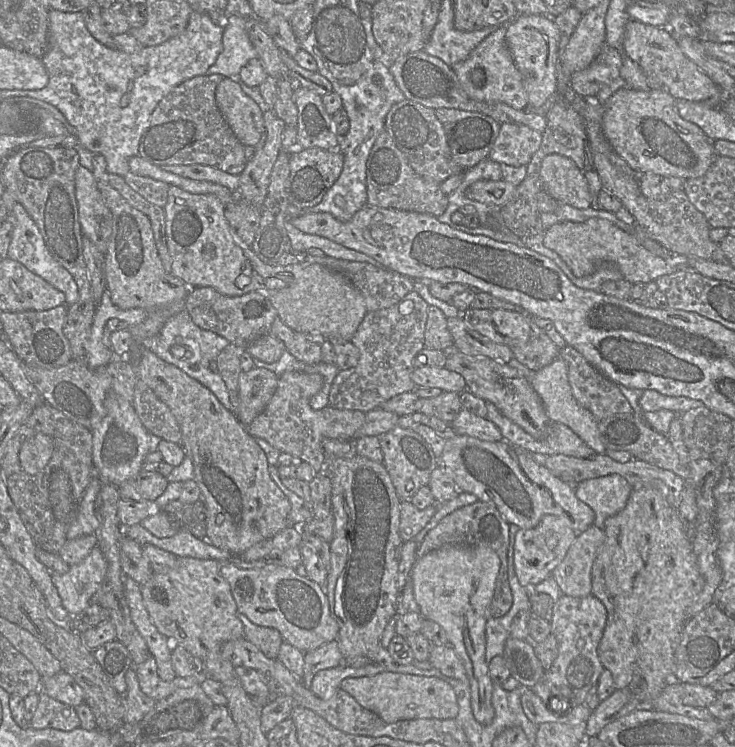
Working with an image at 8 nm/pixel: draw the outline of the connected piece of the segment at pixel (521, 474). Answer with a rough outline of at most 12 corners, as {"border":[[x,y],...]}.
{"border":[[450,432],[439,462],[509,524],[545,515],[577,533],[595,513],[574,485],[504,440]]}

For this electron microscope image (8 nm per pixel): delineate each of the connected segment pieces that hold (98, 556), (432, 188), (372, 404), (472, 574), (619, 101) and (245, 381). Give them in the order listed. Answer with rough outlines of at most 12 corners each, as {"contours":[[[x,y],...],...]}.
{"contours":[[[96,545],[65,574],[52,574],[63,607],[77,615],[101,588],[107,562]],[[386,129],[367,160],[369,206],[438,217],[441,183],[413,170]],[[429,304],[367,312],[329,406],[367,413],[415,391]],[[445,545],[411,573],[420,614],[445,630],[473,715],[495,715],[485,627],[500,564]],[[623,87],[605,137],[637,175],[697,178],[718,156],[665,88]],[[254,367],[239,376],[237,418],[246,428],[279,377]]]}

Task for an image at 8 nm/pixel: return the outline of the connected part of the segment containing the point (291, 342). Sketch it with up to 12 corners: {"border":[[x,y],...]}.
{"border":[[278,316],[270,335],[297,360],[322,362],[325,336],[297,332]]}

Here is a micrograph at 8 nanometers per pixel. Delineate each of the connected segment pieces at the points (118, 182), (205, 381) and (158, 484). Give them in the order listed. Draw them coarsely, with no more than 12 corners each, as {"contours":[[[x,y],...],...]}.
{"contours":[[[107,172],[108,183],[146,215],[164,270],[172,259],[166,238],[165,211],[135,192],[122,176]],[[185,309],[157,335],[135,343],[208,388],[227,410],[230,394],[210,368],[229,344],[195,325]],[[142,469],[119,486],[120,498],[155,501],[166,477]]]}

